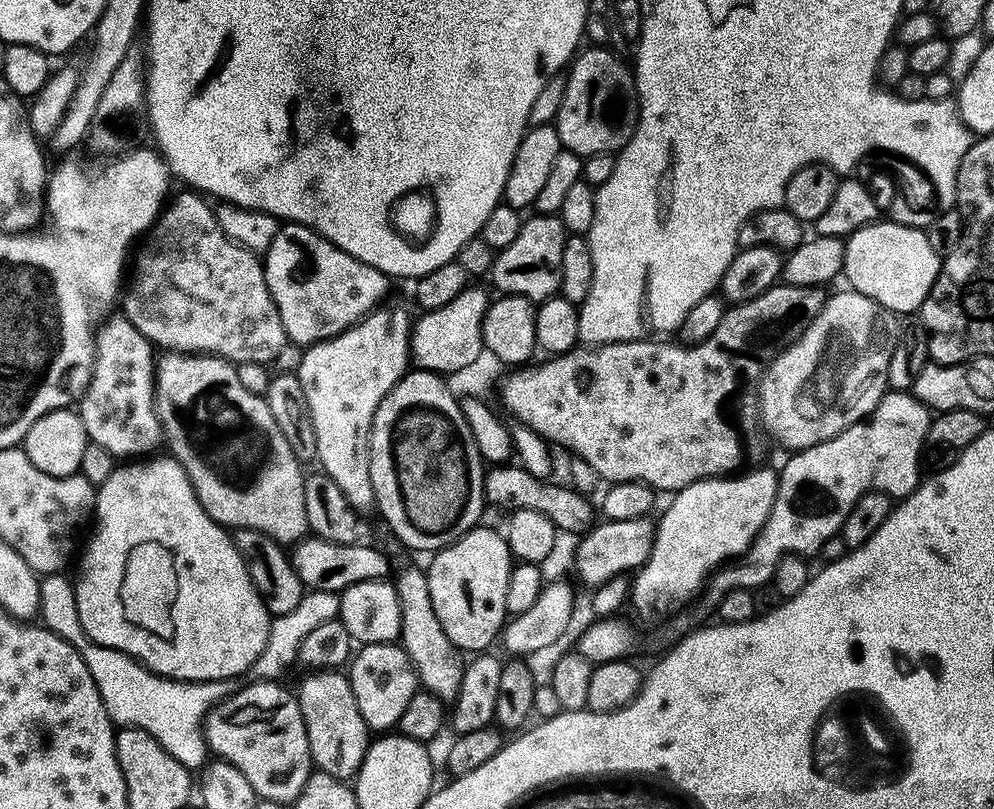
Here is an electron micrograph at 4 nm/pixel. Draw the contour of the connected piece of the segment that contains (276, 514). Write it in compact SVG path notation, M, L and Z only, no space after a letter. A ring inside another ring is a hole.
M165 351L156 361L156 413L164 431L163 443L186 470L198 502L217 524L228 530L258 530L279 544L295 546L310 532L303 498L306 472L275 422L265 397L259 391L251 392L240 372L231 360L220 356Z

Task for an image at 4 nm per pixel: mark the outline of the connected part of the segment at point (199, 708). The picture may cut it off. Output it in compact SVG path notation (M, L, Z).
M57 574L43 577L40 581L40 610L38 616L42 621L43 627L49 628L54 634L58 634L66 642L70 642L80 652L80 657L86 662L86 666L98 686L98 694L106 706L106 714L112 719L113 725L120 728L146 730L146 734L150 734L155 738L172 758L182 763L184 768L191 772L203 769L210 754L210 749L204 736L204 722L217 704L237 691L240 687L239 681L234 678L231 680L207 681L170 679L170 677L160 676L158 673L151 672L146 665L135 660L133 656L128 656L124 652L107 648L101 644L95 644L84 633L84 627L78 618L76 585L71 579L67 580L66 577L67 575Z

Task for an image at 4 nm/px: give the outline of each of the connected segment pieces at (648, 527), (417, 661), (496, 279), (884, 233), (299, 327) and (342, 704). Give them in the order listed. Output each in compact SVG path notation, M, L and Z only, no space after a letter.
M651 517L624 521L604 520L585 533L574 554L574 568L579 578L591 586L599 586L619 575L643 567L648 560L655 536L655 523Z
M423 567L404 568L394 576L398 602L402 606L402 630L399 643L409 656L416 679L429 692L445 694L455 693L464 677L465 657L459 648L446 638L446 630L442 630L442 622L438 622L438 614L434 614L434 602L430 602L430 586L428 574Z
M532 214L529 220L527 217L518 230L518 238L496 253L490 273L490 281L497 288L495 291L506 296L521 296L533 302L557 295L562 282L562 246L565 239L564 223L559 215Z
M891 222L867 224L848 236L844 246L843 275L846 280L848 276L849 282L852 283L849 284L851 291L860 292L893 314L899 314L899 312L915 313L919 309L920 303L926 298L926 294L930 294L930 290L936 281L936 275L940 273L942 263L941 257L930 248L927 231L919 226L911 228L910 224L908 222L903 224Z
M285 223L277 231L274 242L270 242L262 263L266 286L282 318L284 335L293 344L301 346L317 344L319 340L328 340L331 336L342 334L387 301L384 300L388 296L388 284L390 284L387 274L346 254L329 240L323 239L315 228L308 228L304 224Z
M333 669L313 671L301 682L296 697L302 710L313 765L319 771L346 782L355 777L364 761L370 743L370 729L360 714L349 677L340 673Z

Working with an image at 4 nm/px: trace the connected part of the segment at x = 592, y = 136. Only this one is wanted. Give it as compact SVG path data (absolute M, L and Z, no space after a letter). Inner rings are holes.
M608 46L586 48L577 51L566 68L562 106L554 121L560 146L581 158L603 152L616 154L630 142L640 115L636 78L633 69L627 68Z

